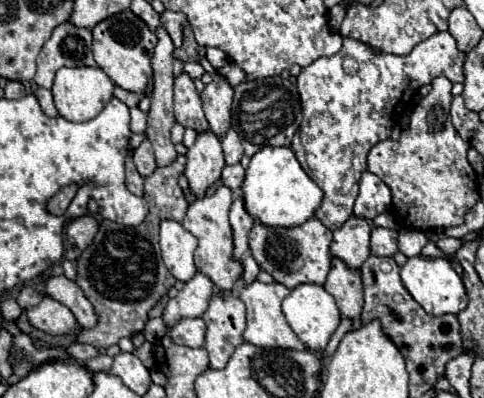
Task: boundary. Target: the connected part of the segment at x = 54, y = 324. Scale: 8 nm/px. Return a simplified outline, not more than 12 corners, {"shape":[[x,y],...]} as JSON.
{"shape":[[44,296],[28,310],[34,328],[70,334],[78,322],[70,308]]}

